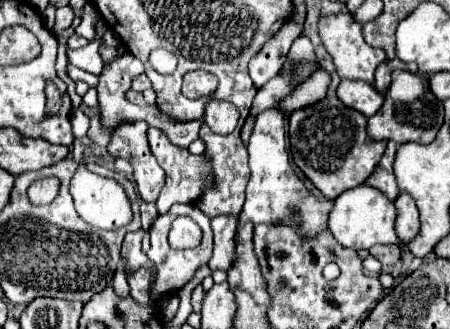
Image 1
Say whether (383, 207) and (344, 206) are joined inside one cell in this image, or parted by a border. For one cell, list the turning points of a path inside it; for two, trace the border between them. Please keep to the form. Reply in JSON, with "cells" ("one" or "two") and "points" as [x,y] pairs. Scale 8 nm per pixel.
{"cells":"one","points":[[355,204]]}

